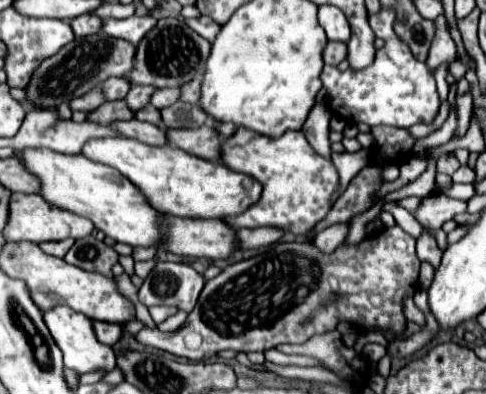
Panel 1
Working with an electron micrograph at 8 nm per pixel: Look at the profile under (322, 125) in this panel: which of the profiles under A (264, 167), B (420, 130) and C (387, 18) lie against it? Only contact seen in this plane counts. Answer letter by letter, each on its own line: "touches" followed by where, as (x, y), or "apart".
A: touches (313, 148)
B: apart
C: touches (329, 108)

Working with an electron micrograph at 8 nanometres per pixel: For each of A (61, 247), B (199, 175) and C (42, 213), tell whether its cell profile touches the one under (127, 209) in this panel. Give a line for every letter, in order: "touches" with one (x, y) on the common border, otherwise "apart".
A: apart
B: touches (126, 178)
C: touches (66, 210)

